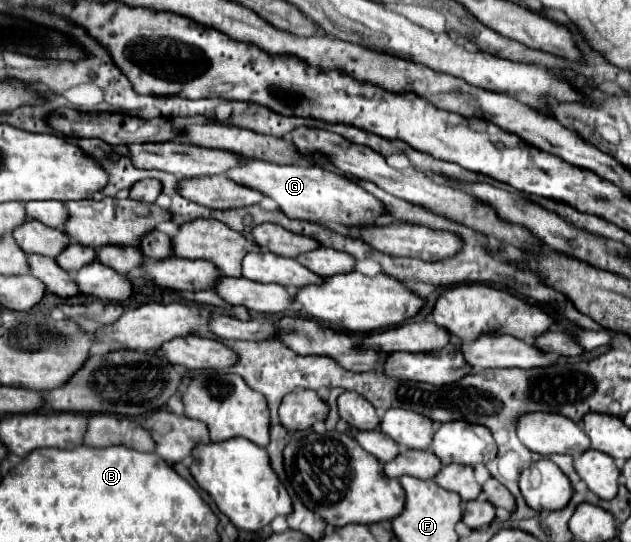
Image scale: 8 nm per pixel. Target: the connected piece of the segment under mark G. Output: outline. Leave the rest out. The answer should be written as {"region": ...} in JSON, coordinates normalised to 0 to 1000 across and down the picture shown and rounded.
{"region":[[[380,292],[380,303],[374,310],[365,310],[358,325],[374,339],[393,343],[431,365],[453,399],[472,406],[488,406],[488,410],[523,406],[542,417],[561,417],[561,413],[571,417],[571,413],[590,413],[602,395],[609,395],[605,373],[596,369],[590,358],[583,358],[577,347],[571,347],[561,332],[548,328],[532,314],[513,314],[507,306],[431,303],[422,295]]]}

